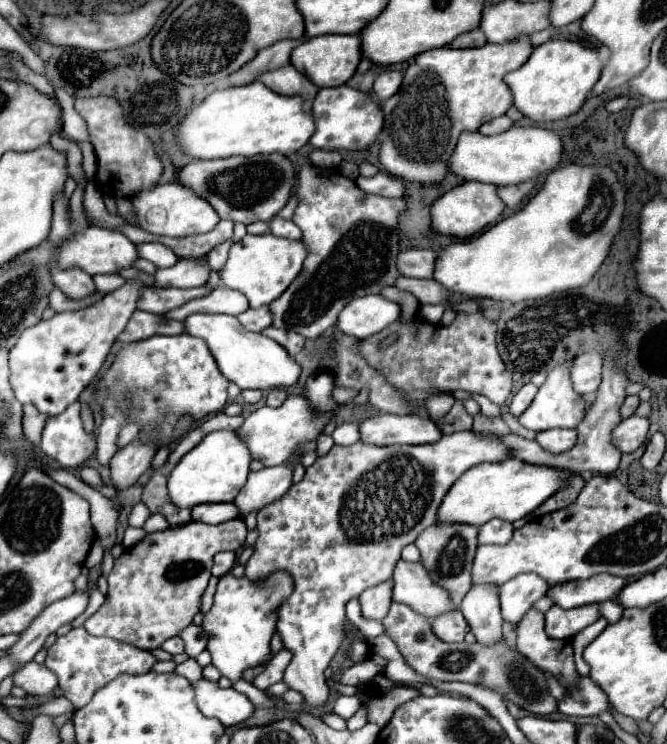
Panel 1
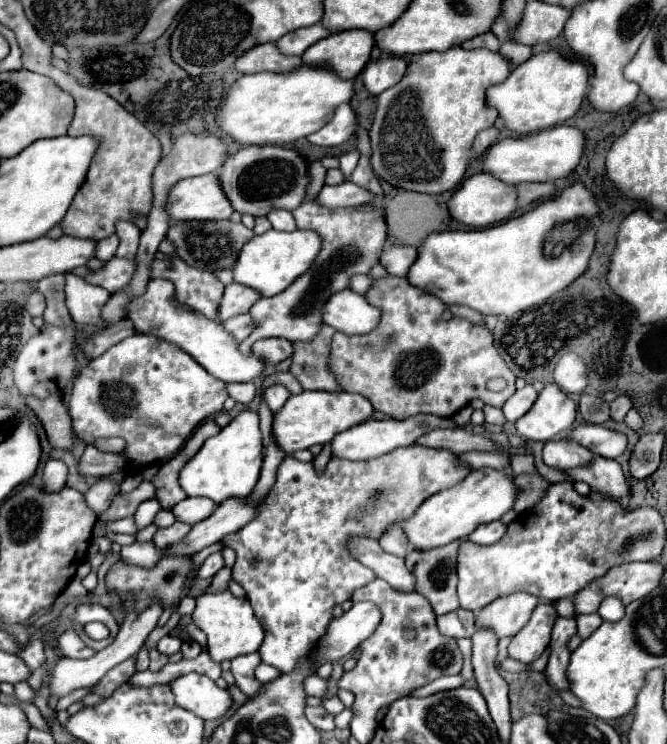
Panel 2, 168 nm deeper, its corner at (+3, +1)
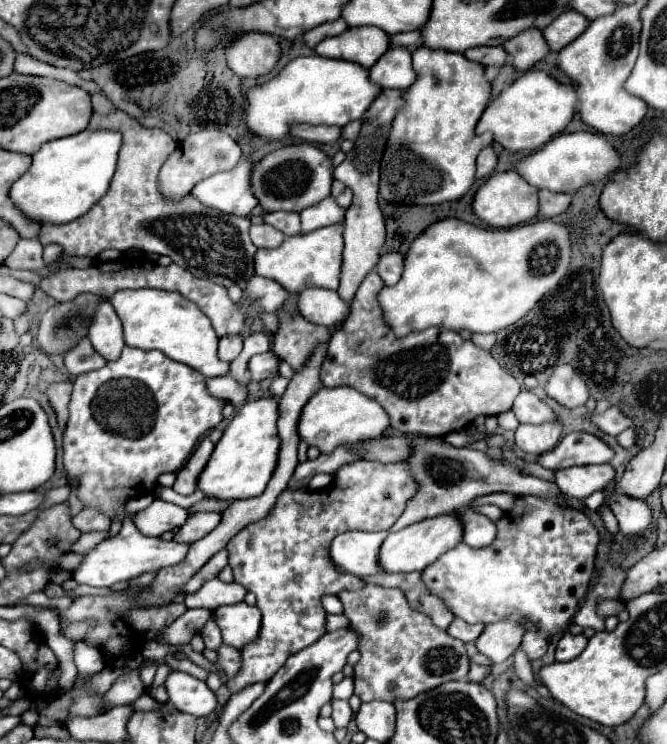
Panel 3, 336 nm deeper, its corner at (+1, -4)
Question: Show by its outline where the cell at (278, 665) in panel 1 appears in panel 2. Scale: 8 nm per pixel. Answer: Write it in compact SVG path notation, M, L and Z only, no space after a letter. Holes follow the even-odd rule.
M259 665L257 669L255 669L255 677L257 677L257 681L261 681L261 683L267 683L267 681L273 681L275 677L279 677L281 673L279 671L275 671L273 667L269 667L269 665Z

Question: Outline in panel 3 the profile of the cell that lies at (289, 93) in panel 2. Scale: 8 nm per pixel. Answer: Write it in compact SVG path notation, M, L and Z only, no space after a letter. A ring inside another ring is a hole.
M303 56L291 60L277 76L265 84L247 88L245 96L245 124L247 130L265 140L283 140L291 134L295 124L313 126L345 126L349 120L363 118L375 96L381 92L369 80L369 72L355 62L329 60L323 56Z

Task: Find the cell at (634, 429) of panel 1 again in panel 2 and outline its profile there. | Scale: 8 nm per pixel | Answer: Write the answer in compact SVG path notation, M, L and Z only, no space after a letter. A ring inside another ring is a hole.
M585 423L585 425L575 427L567 435L567 439L573 441L573 443L583 445L591 453L601 455L605 459L619 457L625 451L625 447L627 447L627 437L623 433L605 429L601 425L591 425L591 423Z

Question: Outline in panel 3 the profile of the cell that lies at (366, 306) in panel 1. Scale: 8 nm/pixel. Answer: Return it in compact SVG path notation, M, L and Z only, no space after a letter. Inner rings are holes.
M325 288L301 290L297 304L299 304L299 312L305 320L327 326L329 330L339 328L351 312L349 304L345 304L345 300L337 292L325 290Z

